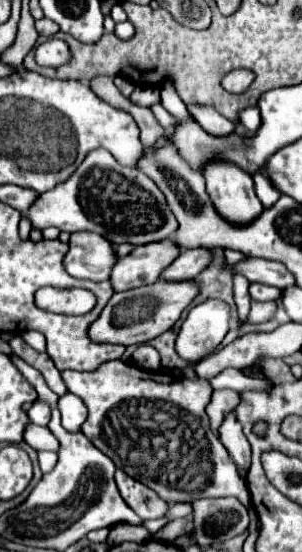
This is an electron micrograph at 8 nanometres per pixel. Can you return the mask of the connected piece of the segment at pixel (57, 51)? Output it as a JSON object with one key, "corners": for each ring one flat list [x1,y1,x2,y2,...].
{"corners":[[53,38,53,40,47,40,37,46,35,60,39,66,55,66,57,68,71,60,71,50,69,50,67,42]]}

